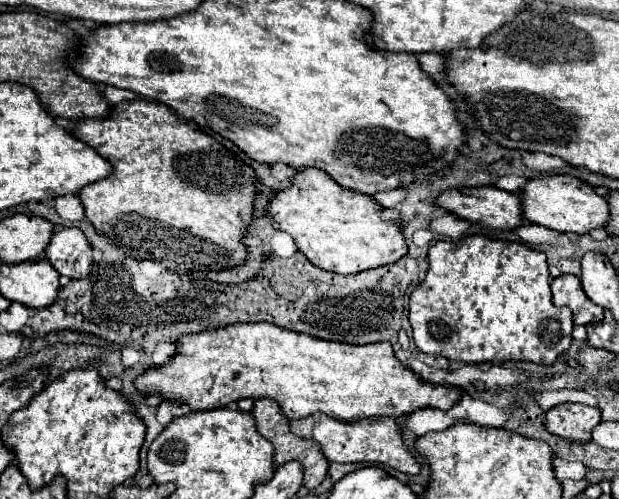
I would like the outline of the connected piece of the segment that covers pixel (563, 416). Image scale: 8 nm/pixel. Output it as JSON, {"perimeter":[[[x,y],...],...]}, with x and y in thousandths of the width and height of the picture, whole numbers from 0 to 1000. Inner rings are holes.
{"perimeter":[[[908,808],[882,824],[882,860],[908,880],[947,888],[956,880],[956,860],[969,848],[969,820],[937,812],[937,808]]]}

